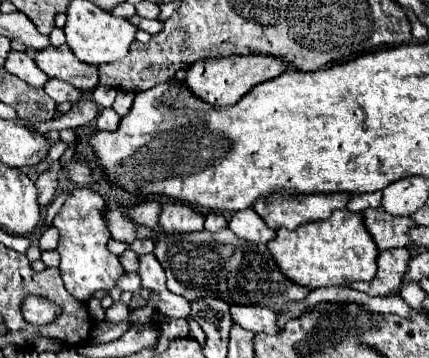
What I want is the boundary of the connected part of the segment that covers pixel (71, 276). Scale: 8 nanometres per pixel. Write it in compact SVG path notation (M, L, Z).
M76 188L68 194L60 212L54 218L54 226L60 230L60 274L66 290L80 302L88 302L96 290L112 290L116 280L124 274L124 268L112 252L106 250L110 232L102 218L106 204L100 194L90 188Z

